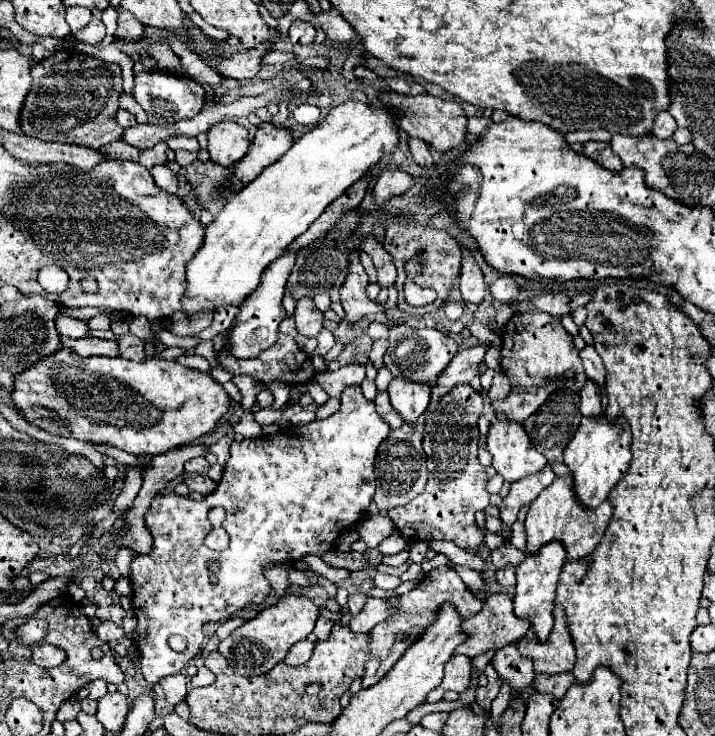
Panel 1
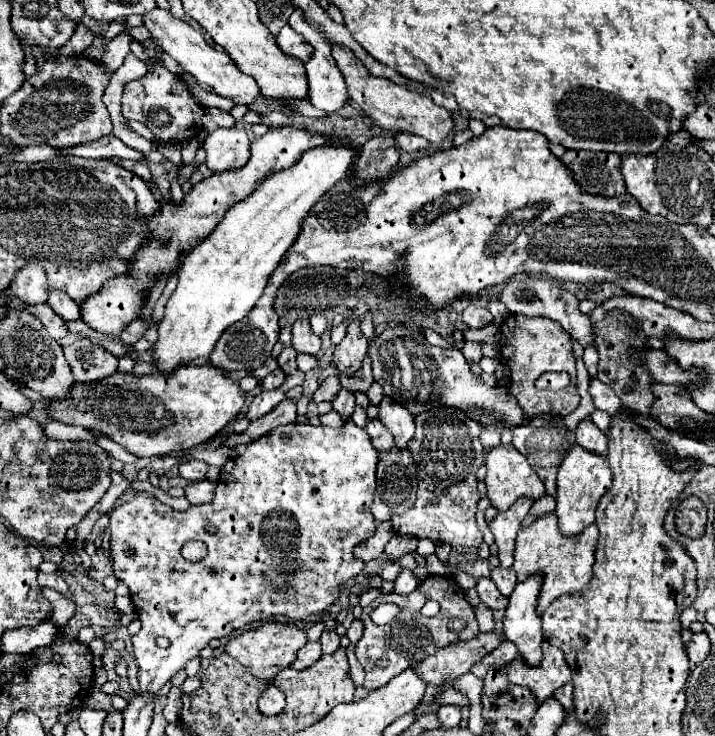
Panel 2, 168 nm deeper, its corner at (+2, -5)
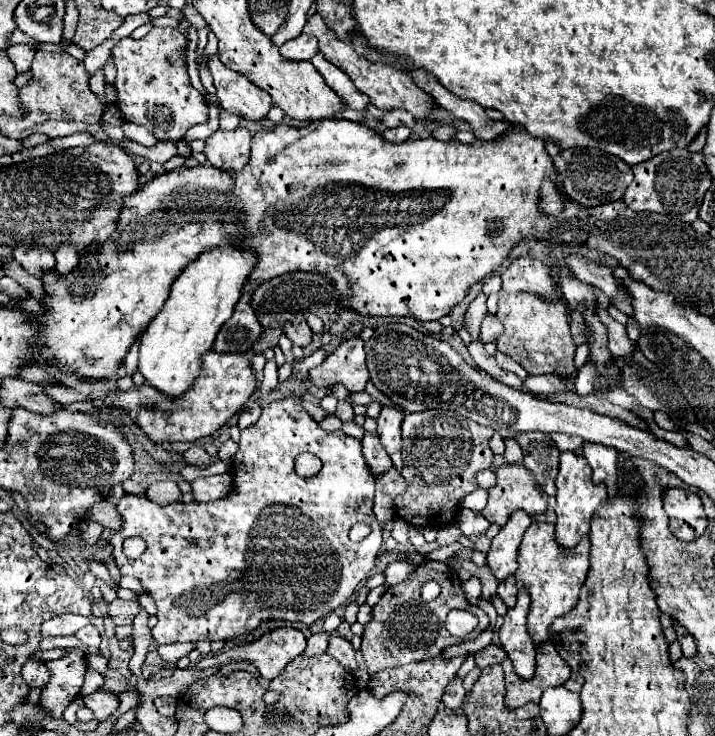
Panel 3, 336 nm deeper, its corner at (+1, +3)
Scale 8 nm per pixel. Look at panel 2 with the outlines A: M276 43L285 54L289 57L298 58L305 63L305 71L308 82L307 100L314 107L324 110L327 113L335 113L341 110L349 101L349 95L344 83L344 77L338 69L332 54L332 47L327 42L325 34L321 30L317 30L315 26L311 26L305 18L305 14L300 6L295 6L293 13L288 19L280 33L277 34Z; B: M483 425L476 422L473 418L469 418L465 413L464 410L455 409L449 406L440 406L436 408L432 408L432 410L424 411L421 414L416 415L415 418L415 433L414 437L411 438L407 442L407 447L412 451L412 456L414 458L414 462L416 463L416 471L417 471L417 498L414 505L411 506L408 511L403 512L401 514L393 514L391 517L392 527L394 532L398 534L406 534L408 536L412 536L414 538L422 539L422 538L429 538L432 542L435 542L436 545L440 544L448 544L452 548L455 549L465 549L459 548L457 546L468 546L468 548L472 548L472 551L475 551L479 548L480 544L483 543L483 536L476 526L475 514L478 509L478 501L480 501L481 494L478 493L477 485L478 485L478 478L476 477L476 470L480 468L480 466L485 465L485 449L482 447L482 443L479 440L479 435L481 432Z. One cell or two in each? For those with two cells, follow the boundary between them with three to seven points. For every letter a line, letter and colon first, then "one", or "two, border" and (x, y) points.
A: two, border (287, 24), (313, 47), (311, 55), (304, 62)
B: one

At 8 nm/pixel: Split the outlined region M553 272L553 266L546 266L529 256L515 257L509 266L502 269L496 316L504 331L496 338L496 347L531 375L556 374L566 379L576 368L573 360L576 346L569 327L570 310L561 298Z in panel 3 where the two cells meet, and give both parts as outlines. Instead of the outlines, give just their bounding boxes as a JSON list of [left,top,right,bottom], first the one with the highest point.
[[499,256,562,301],[496,287,575,378]]

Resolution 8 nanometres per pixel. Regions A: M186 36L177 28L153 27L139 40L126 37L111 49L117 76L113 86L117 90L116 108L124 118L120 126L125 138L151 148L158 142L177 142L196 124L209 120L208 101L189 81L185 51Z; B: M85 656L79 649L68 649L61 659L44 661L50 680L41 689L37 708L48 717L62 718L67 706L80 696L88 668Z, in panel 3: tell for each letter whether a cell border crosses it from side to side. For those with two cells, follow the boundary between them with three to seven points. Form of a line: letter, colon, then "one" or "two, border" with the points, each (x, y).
A: two, border (124, 121), (131, 121), (142, 125), (158, 141)
B: one

